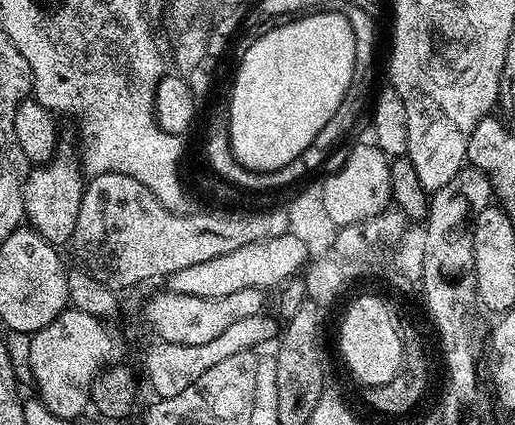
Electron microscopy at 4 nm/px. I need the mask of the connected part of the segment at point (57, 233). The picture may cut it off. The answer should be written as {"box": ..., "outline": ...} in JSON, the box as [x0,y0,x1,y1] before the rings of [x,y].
{"box":[22,145,84,244],"outline":[[[63,145],[60,152],[55,153],[50,161],[35,165],[31,169],[26,175],[26,183],[22,189],[22,195],[26,201],[25,221],[30,229],[40,232],[40,236],[44,236],[44,240],[55,244],[69,243],[73,239],[74,229],[76,228],[76,216],[80,216],[80,200],[84,189],[84,171],[79,159],[75,157],[75,147],[73,150],[72,147],[65,146]]]}

